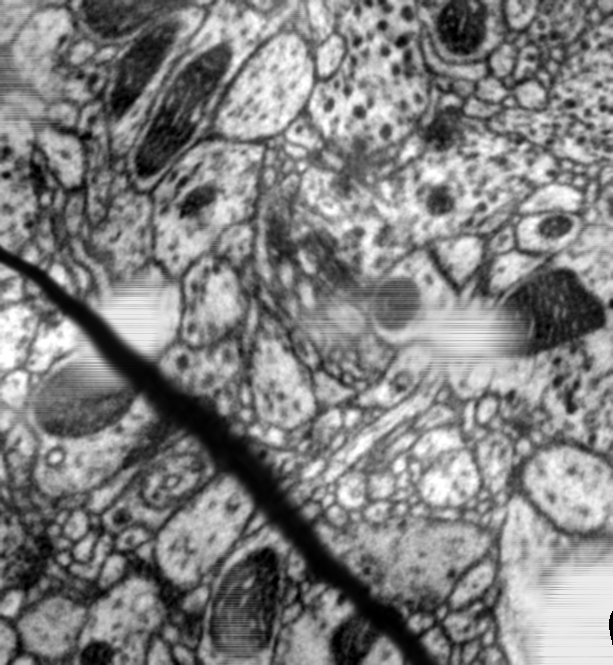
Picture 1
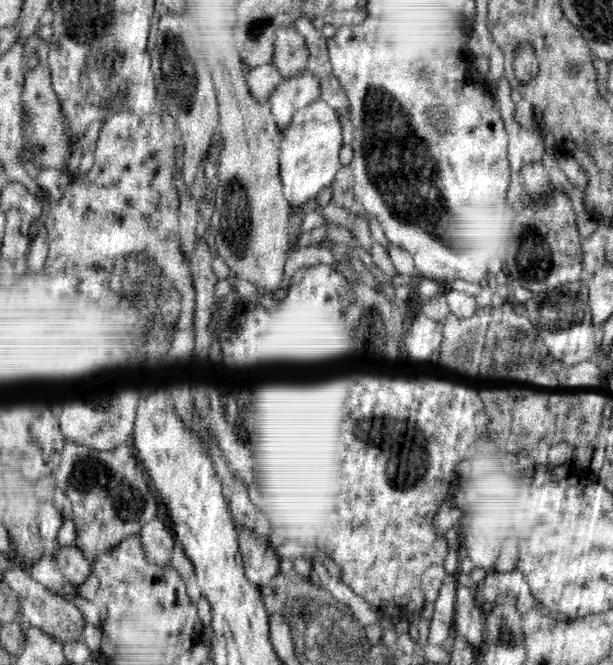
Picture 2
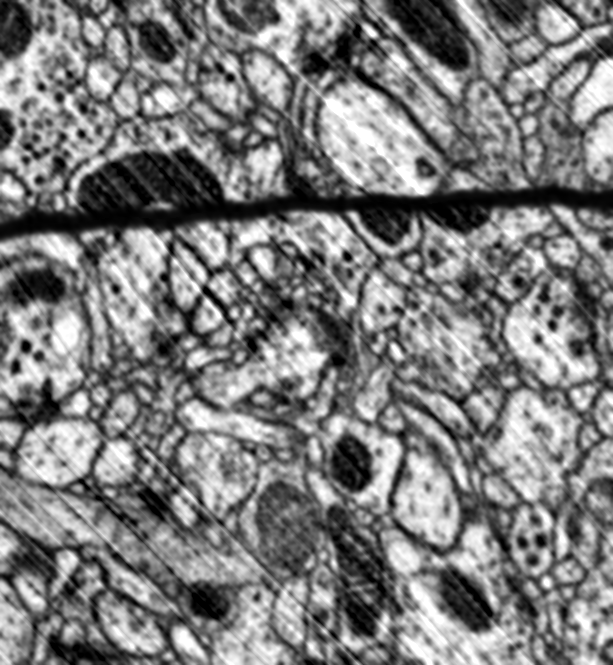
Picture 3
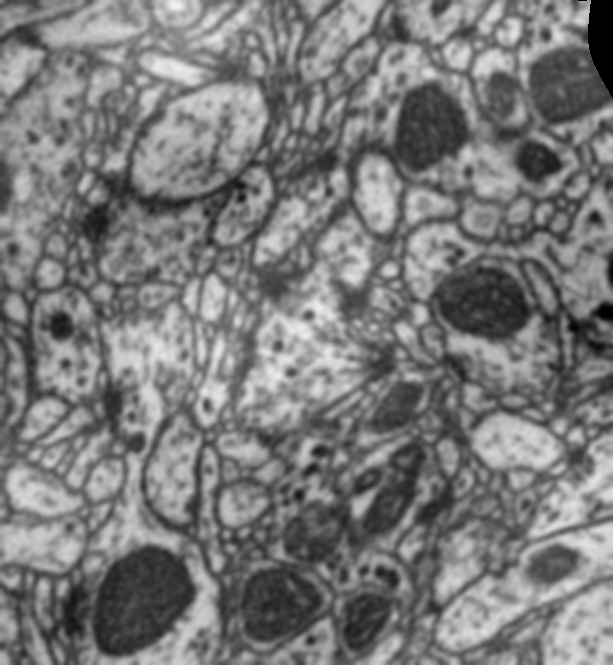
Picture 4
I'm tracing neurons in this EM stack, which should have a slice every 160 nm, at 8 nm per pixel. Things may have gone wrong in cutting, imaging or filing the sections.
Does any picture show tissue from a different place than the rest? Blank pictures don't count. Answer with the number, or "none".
2

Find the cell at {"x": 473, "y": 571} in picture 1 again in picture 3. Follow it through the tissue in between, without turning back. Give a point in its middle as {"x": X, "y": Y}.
{"x": 136, "y": 585}

